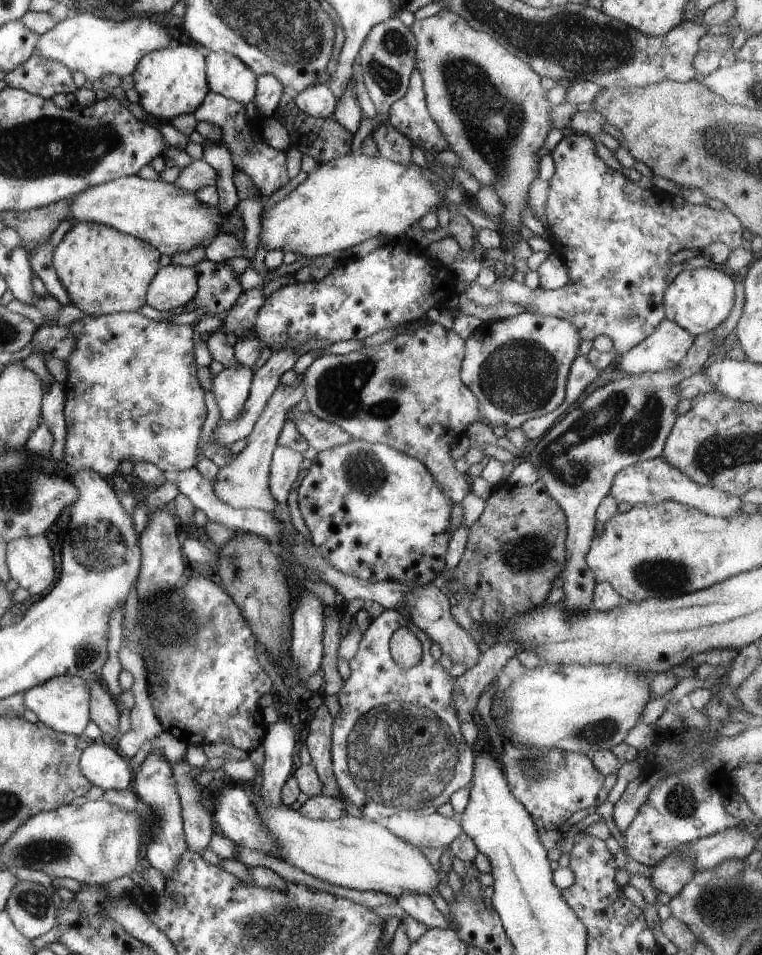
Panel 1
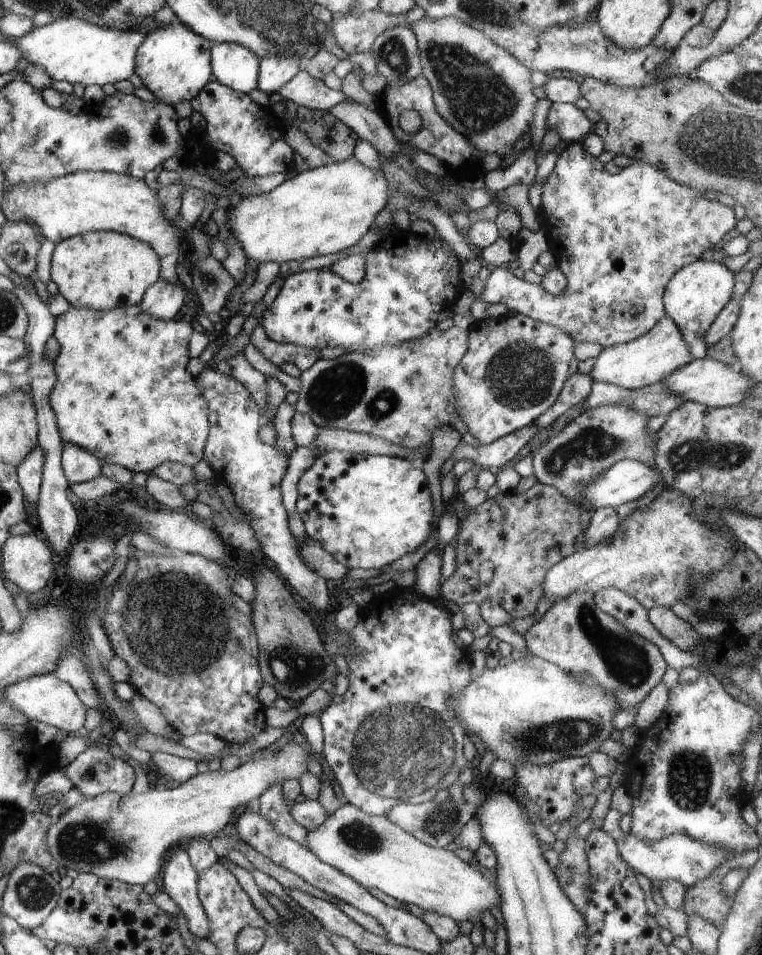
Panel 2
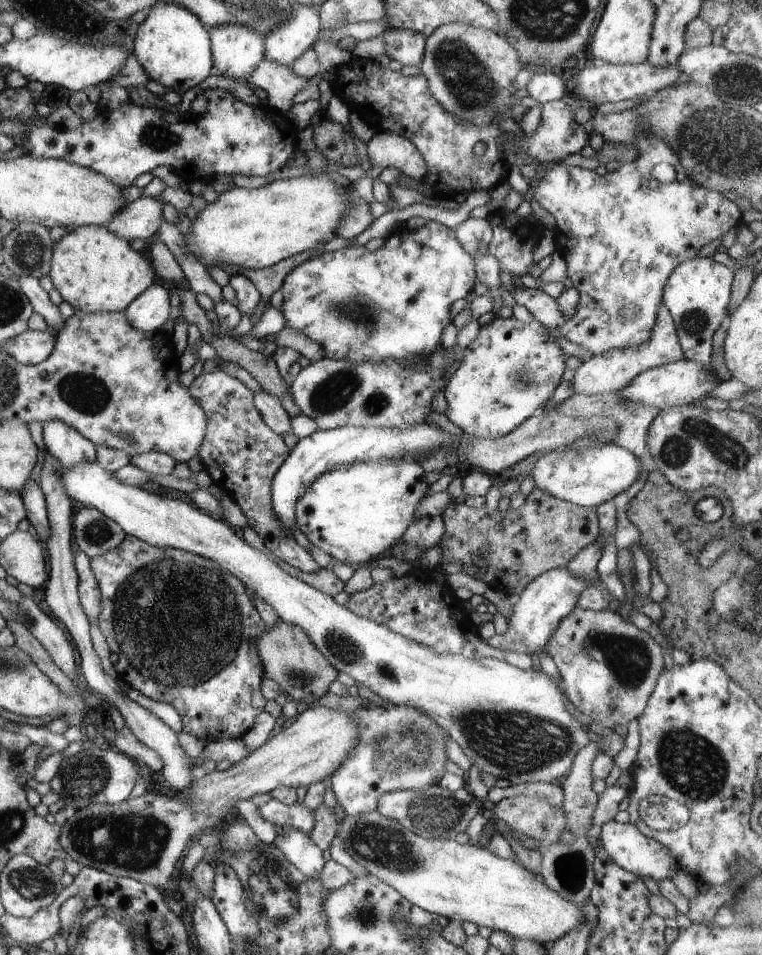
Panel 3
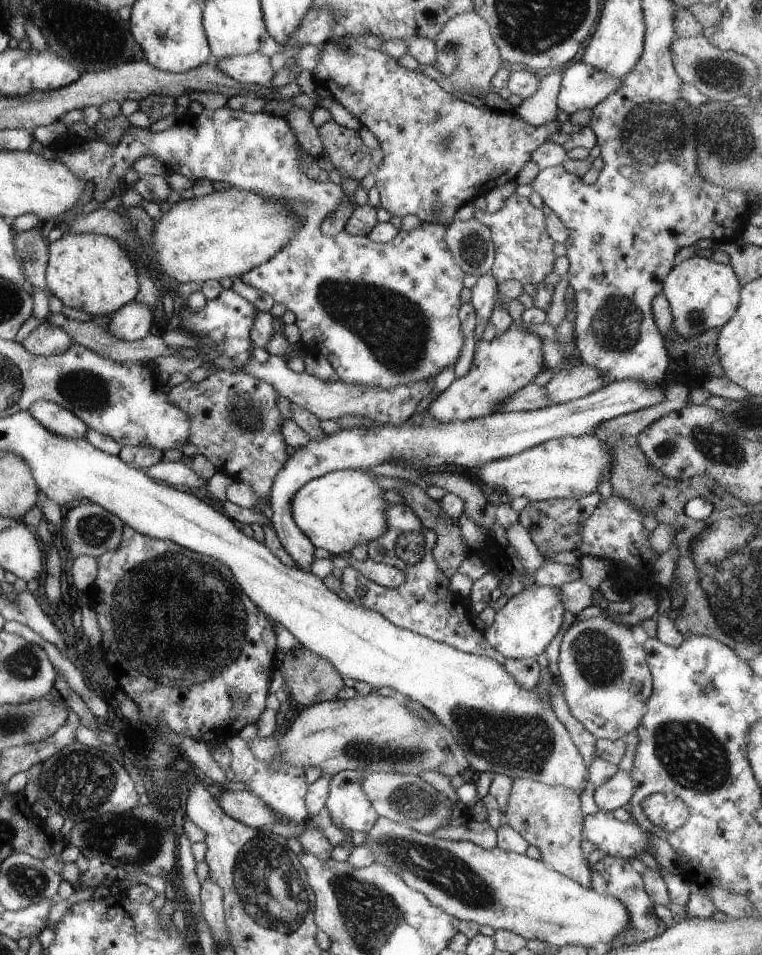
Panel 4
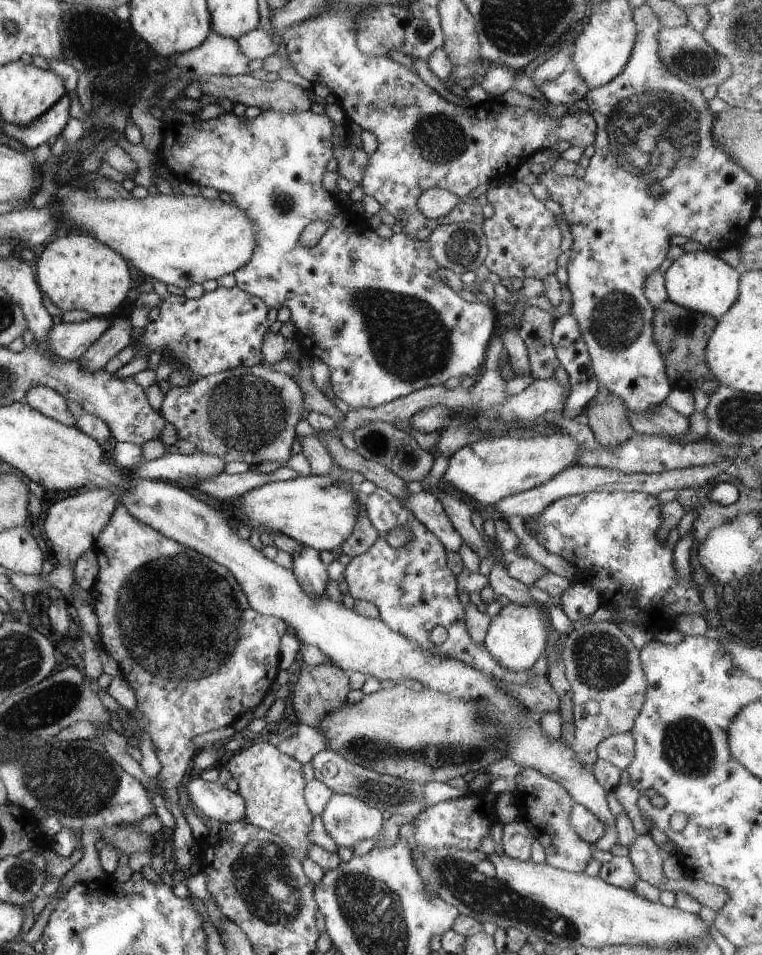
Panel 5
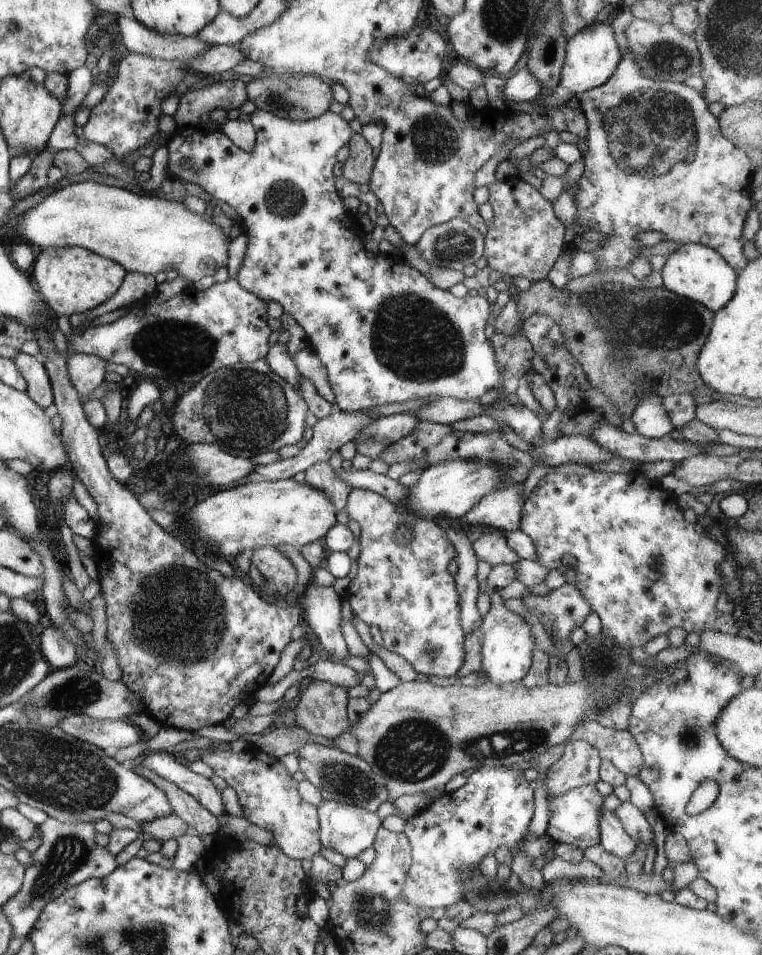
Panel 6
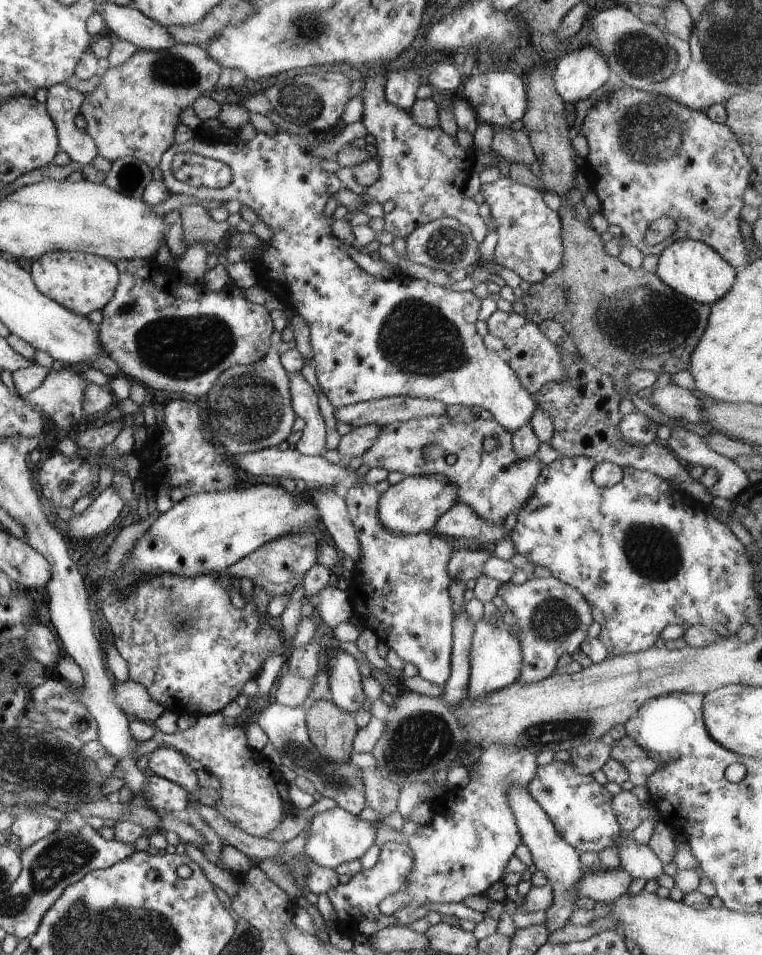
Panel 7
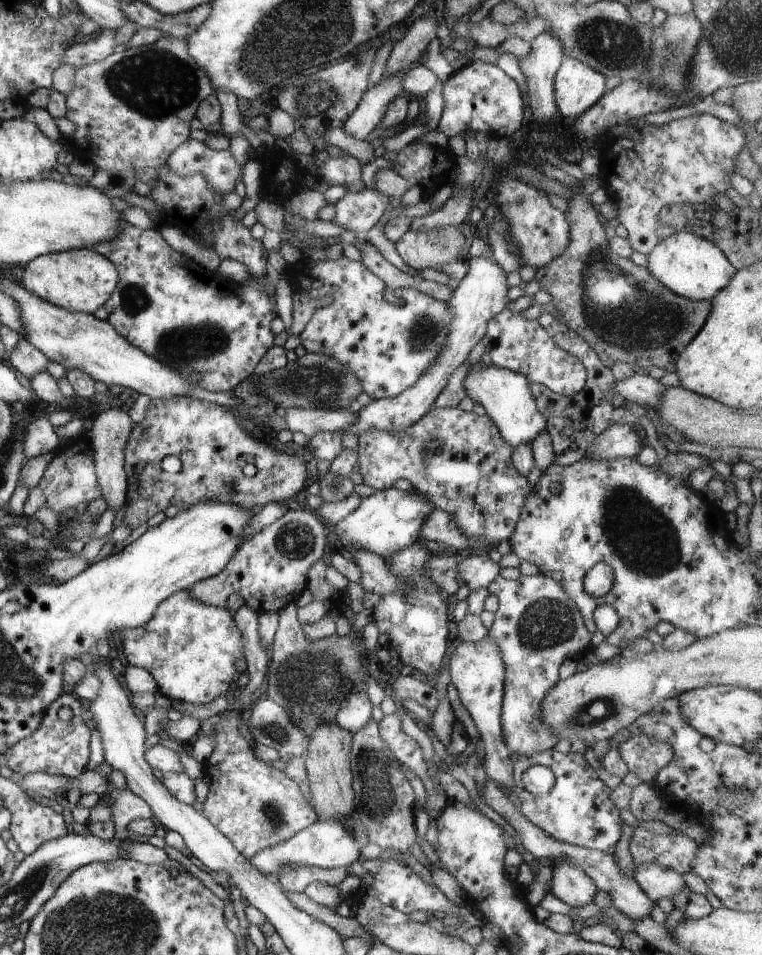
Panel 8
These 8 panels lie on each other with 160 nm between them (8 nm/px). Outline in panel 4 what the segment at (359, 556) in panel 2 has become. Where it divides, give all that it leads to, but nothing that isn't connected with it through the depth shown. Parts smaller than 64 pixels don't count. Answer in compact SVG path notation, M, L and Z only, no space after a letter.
M341 469L313 479L294 495L291 511L298 528L310 539L315 548L324 548L331 557L350 555L350 550L380 538L387 531L388 501L378 485L377 476L364 469Z

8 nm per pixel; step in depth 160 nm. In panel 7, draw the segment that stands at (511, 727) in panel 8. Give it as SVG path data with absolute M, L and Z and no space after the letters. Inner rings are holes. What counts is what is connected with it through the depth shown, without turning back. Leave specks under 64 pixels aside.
M535 575L520 585L502 583L498 595L504 600L507 620L522 648L522 672L516 684L534 684L555 675L560 657L580 650L594 622L584 596L553 577L537 578ZM492 744L479 755L478 766L469 770L470 782L464 788L447 788L444 792L437 792L436 799L431 802L434 817L430 824L419 826L416 834L407 837L408 847L414 856L414 868L410 874L410 882L400 894L388 896L380 905L379 910L383 915L392 915L400 912L402 906L410 902L416 904L434 903L459 903L464 896L476 893L485 893L496 882L502 882L503 871L506 870L510 858L515 856L515 850L522 843L514 814L508 806L508 788L522 786L527 788L530 780L537 774L538 755L526 748L516 746L502 746Z

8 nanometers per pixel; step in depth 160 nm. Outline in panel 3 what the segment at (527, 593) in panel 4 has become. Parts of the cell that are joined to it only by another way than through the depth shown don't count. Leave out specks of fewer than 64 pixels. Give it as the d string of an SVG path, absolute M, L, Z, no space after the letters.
M566 567L544 572L526 584L526 589L512 600L512 614L507 620L508 630L502 636L495 634L493 638L487 640L488 644L496 649L531 655L544 649L562 618L566 618L576 608L578 596L586 586L591 586L588 580L584 582L578 576L572 576Z

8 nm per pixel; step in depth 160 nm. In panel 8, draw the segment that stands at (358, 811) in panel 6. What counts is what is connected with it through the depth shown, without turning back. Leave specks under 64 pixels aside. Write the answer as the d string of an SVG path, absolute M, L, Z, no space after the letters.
M317 819L310 826L297 832L291 839L273 847L262 849L248 860L267 877L277 876L288 865L306 865L325 869L348 867L360 858L360 844L354 835L337 820L321 821Z

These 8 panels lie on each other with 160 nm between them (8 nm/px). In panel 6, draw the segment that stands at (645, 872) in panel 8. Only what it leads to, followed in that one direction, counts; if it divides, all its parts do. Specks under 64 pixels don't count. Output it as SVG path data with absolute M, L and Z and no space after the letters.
M605 807L602 810L602 818L600 818L600 839L601 846L606 852L618 856L624 862L634 854L639 846L636 840L626 833L620 820L616 818L616 814Z

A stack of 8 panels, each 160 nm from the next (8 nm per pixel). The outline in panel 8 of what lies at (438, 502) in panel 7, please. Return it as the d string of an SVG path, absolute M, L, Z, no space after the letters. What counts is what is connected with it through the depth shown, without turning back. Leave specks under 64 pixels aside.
M390 487L358 499L358 508L332 525L343 550L368 549L384 558L420 540L426 517L434 509L435 506L422 493Z

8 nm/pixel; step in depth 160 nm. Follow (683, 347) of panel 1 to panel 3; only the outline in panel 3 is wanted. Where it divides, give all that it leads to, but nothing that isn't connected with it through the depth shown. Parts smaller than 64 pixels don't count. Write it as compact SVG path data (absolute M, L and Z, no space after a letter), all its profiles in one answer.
M666 306L658 308L656 323L654 329L650 332L650 338L646 342L642 342L640 346L624 348L624 350L614 349L584 360L582 366L576 370L574 378L570 382L574 392L586 396L618 392L622 388L626 388L644 370L650 370L650 368L657 368L658 366L684 359L685 355L679 344L674 320Z

